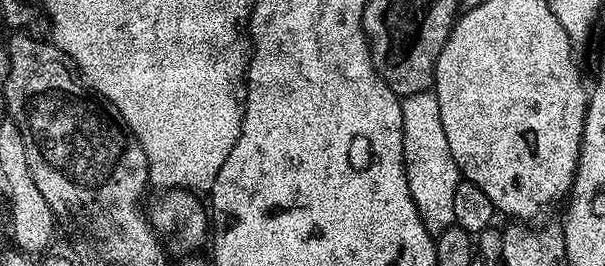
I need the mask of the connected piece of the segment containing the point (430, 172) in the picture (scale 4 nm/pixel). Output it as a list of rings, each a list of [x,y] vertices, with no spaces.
[[[433,90],[412,93],[402,99],[402,132],[408,189],[428,233],[436,237],[444,233],[444,229],[455,226],[456,208],[452,206],[452,196],[460,176],[452,149],[448,149],[448,136],[444,134],[444,121],[440,118],[440,101]]]

